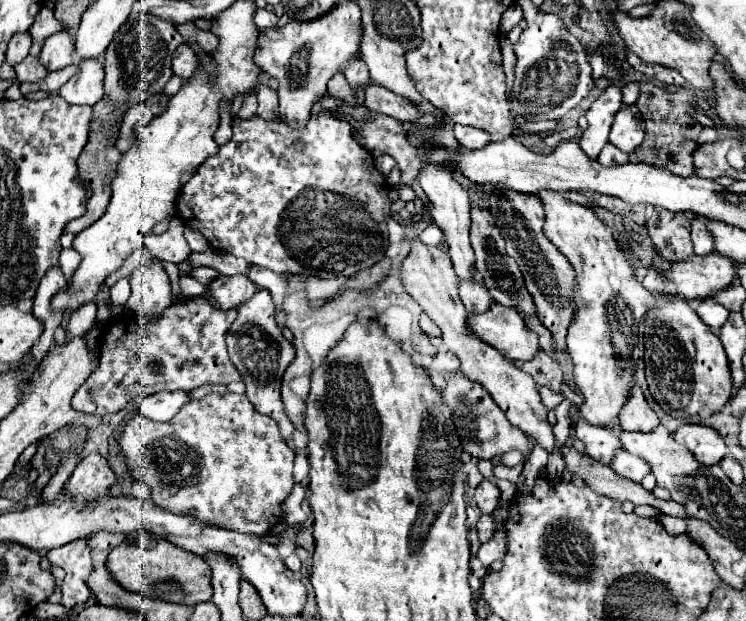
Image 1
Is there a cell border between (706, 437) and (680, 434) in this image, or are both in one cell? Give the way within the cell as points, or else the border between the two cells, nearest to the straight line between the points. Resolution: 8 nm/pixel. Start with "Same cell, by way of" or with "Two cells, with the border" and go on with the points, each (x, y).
Same cell, by way of (693, 432)

